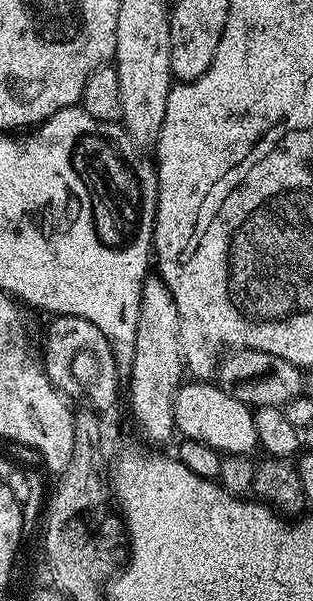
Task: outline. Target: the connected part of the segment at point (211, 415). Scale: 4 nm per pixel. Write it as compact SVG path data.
M189 380L177 389L173 401L173 424L176 433L181 434L182 439L190 438L199 444L207 444L222 456L249 456L254 453L252 450L256 451L259 446L253 410L232 398L228 392L221 389L220 385L209 380Z

